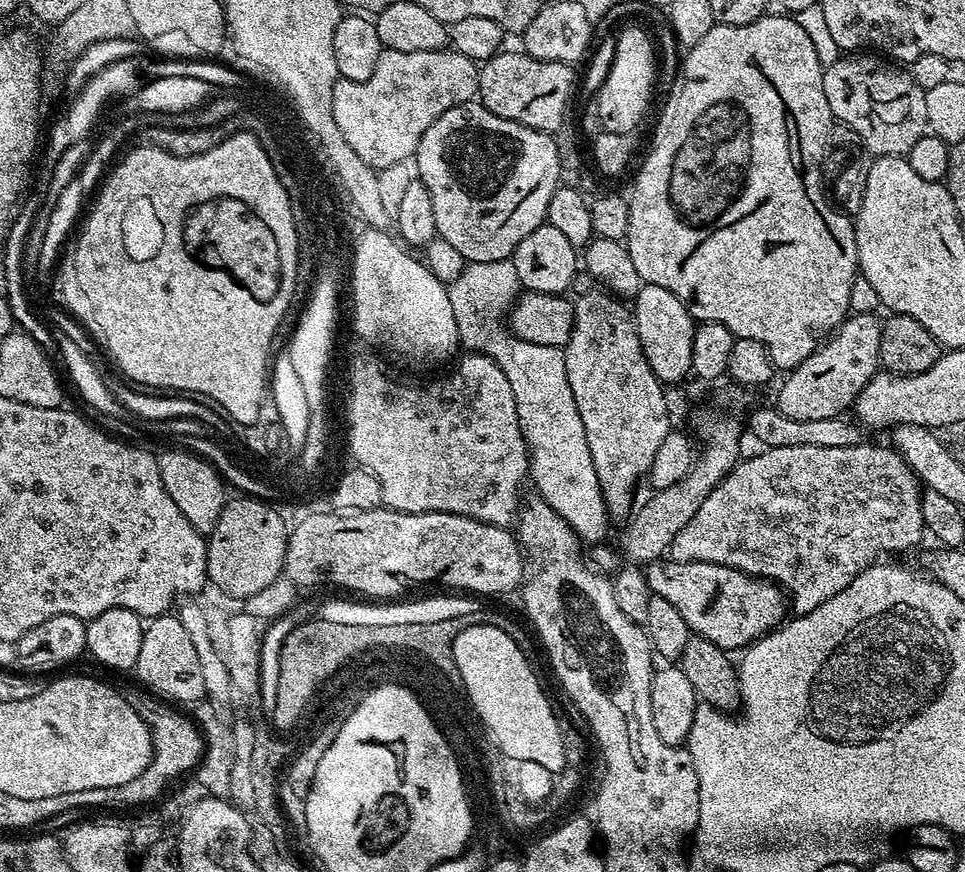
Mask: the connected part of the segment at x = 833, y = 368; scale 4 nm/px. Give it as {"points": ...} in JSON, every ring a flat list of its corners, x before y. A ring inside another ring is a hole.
{"points":[[871,312,852,314,840,325,838,334,821,343,797,368,791,369,776,396,775,407,786,418,796,420,843,417,855,405,866,382,874,378,880,362,881,321]]}

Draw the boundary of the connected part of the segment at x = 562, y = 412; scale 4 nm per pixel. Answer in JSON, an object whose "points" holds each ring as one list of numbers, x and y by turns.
{"points":[[509,258,498,262,469,263,462,274,447,285,447,290,450,307,454,310,454,322,458,322,461,345,469,353,483,354,498,362,498,366,502,366,502,374,506,374,510,382,510,390,514,390,518,422,530,453,530,476,533,481,536,479,535,491,576,531,581,541,603,541,600,539,608,532,610,515,604,504,602,490,599,489,598,475,586,442,586,430,583,429,582,418,579,417,578,406,575,405,574,394,571,393,570,383,566,378,564,353,558,348,520,340,506,323,512,305,522,292,514,262]]}

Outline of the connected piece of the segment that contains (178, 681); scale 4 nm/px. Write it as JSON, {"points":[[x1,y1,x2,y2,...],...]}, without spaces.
{"points":[[176,614,154,616,147,621,134,675,145,684,141,685,149,693,168,702,181,700,182,703,192,706,203,701,206,696,202,682,202,662,198,662,198,650,194,650,194,642,190,634,186,634,186,626,182,626,180,617]]}

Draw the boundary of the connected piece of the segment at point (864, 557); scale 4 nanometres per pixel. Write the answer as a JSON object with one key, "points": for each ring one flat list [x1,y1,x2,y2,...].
{"points":[[863,444,852,446,816,446,816,445,784,445,781,448,765,447,757,456,741,459,728,471,728,476,698,506,698,514,678,530,670,549,671,559,675,562,710,562,711,564,725,564,731,568,736,568,740,572,745,572,748,576,758,576,766,580,771,580,773,584,779,584,785,593,790,597,790,608,793,613,803,614,822,606,834,594,846,590,850,582,867,568,877,563,887,552,904,552,907,548,912,548,920,539,925,538,926,529,922,514,922,484,912,472,910,465,904,461,895,447,887,446,883,448,880,444]]}

